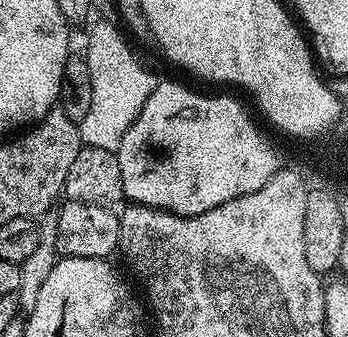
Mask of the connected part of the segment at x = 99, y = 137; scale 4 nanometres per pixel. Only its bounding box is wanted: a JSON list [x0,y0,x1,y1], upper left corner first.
[79,21,158,151]

